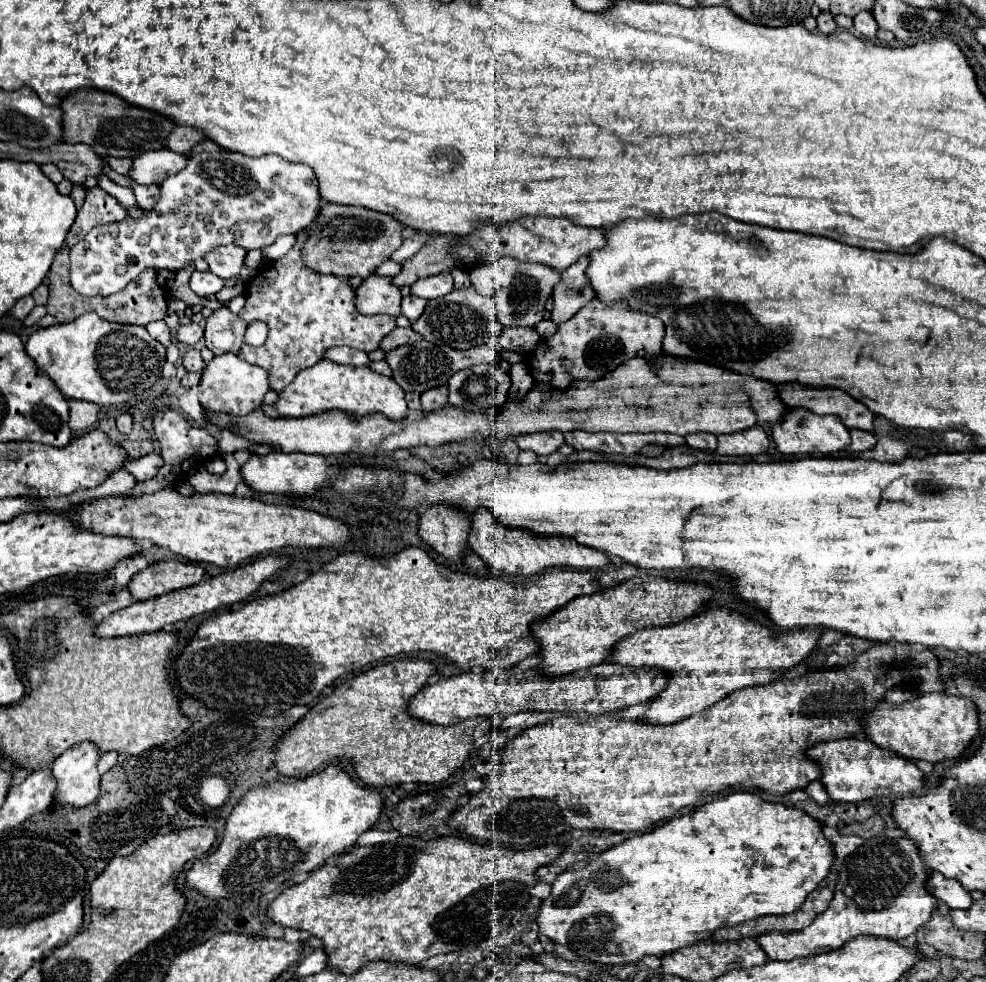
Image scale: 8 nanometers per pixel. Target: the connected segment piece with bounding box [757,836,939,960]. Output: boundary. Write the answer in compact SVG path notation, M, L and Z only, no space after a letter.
M875 836L843 860L835 896L829 908L819 914L811 922L811 926L791 934L761 934L757 942L767 952L769 960L793 960L837 950L847 940L859 934L903 940L915 934L917 928L921 928L939 906L939 900L925 888L929 872L931 868L925 866L921 850L917 848L917 844L913 844L913 840L909 840L907 836Z

